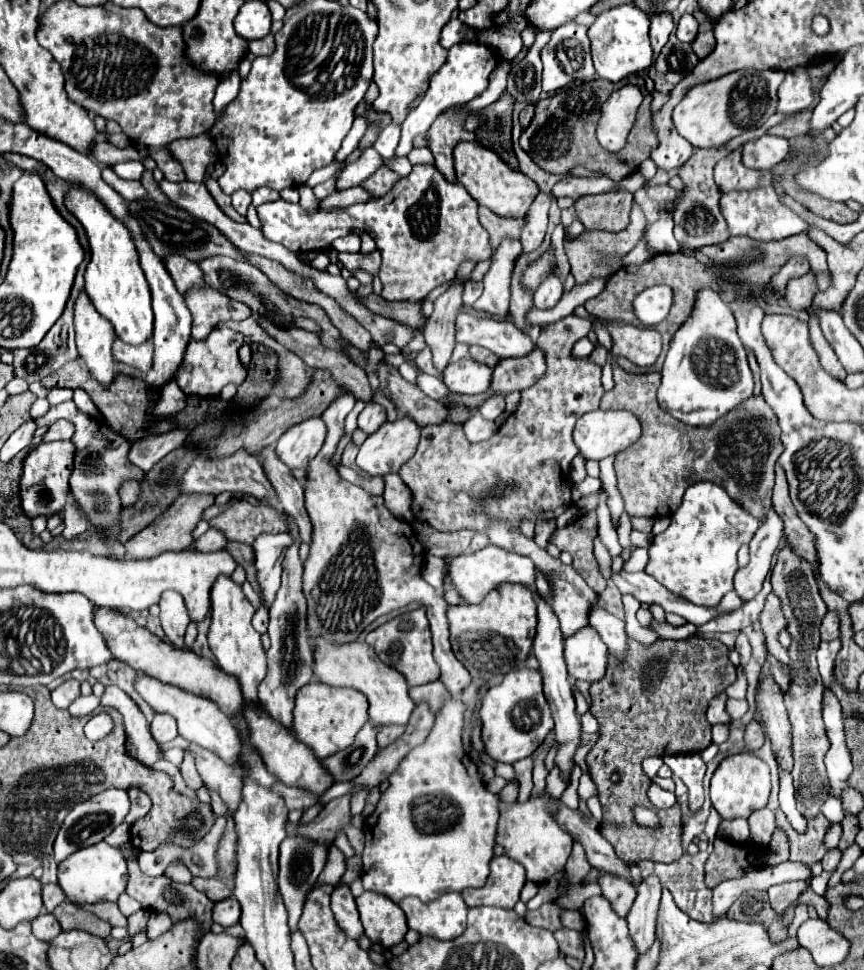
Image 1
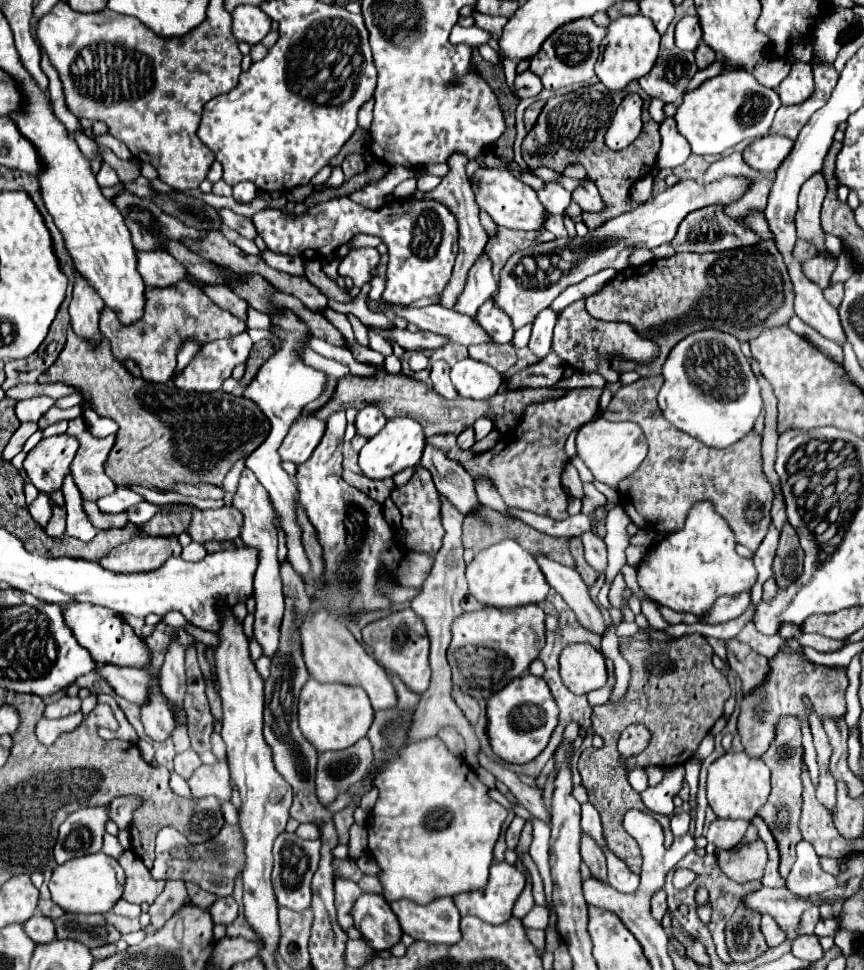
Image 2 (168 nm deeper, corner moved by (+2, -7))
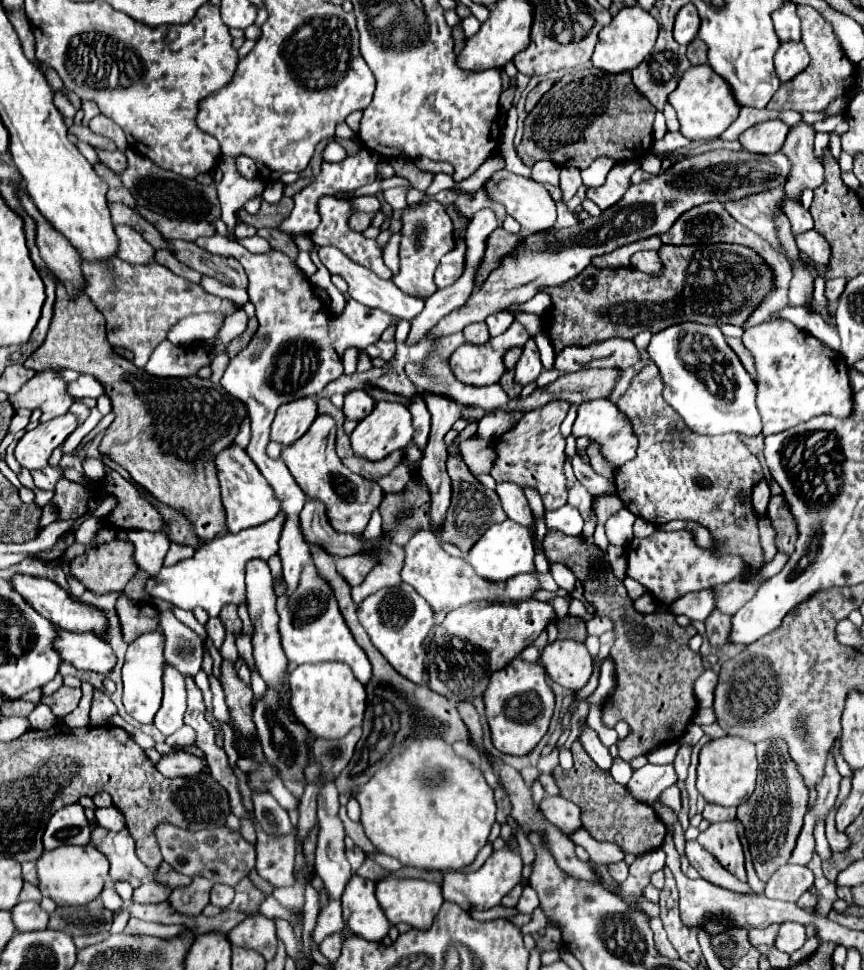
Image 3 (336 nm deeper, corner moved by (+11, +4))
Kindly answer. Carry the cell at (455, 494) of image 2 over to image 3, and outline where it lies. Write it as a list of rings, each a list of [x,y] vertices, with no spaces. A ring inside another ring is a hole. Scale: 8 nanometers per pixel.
[[[416,395],[416,401],[412,401],[412,405],[408,409],[412,413],[412,425],[416,429],[412,441],[416,443],[416,447],[420,451],[424,451],[424,447],[428,445],[428,435],[430,435],[430,413],[420,395]]]

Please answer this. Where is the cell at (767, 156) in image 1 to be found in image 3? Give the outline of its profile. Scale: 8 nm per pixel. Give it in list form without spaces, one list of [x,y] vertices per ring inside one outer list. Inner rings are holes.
[[[764,121],[764,123],[758,123],[750,129],[746,129],[738,137],[738,141],[750,153],[772,155],[780,149],[780,145],[784,145],[788,131],[790,131],[790,127],[782,121]]]

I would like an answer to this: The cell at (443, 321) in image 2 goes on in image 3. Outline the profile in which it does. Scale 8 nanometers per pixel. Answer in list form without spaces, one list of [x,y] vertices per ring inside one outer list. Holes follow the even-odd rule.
[[[318,247],[318,255],[320,255],[320,261],[324,263],[324,267],[330,273],[338,273],[340,277],[344,277],[344,281],[348,283],[350,297],[356,299],[358,303],[362,303],[366,307],[380,309],[380,311],[384,311],[388,315],[394,315],[394,317],[400,317],[400,319],[408,319],[408,321],[422,313],[422,309],[424,309],[424,301],[422,299],[402,293],[396,285],[392,285],[392,281],[384,281],[384,279],[376,277],[370,269],[364,269],[362,265],[356,265],[340,249],[336,249],[336,247]]]

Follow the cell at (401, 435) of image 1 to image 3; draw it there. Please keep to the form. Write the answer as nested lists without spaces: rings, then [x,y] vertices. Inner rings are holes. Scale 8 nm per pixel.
[[[380,401],[374,405],[374,411],[358,423],[358,427],[354,429],[350,439],[352,439],[352,449],[356,455],[370,459],[370,461],[380,461],[386,455],[390,455],[392,451],[406,449],[412,441],[412,435],[414,435],[414,427],[412,427],[410,411],[400,403]]]

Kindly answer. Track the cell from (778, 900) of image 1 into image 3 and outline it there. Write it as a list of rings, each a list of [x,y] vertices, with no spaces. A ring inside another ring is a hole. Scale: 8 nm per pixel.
[[[772,923],[764,929],[752,929],[750,931],[750,943],[752,945],[774,945],[774,939],[776,939],[776,933],[778,933],[778,923]]]

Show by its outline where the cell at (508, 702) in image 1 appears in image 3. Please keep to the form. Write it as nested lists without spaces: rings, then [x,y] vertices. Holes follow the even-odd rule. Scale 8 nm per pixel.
[[[516,657],[504,669],[492,673],[488,689],[484,691],[484,707],[496,749],[508,755],[530,753],[548,731],[548,723],[554,713],[554,693],[546,683],[544,667],[540,663],[526,663]]]

